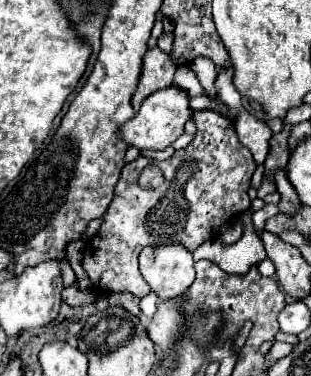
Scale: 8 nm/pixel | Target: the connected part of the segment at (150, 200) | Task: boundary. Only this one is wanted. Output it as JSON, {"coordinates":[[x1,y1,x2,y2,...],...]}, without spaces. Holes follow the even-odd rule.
{"coordinates":[[216,109,194,111,194,123,198,127,196,137,170,159,158,163,138,157,124,165,114,199,104,213,104,223,94,239,84,247,82,267,98,293,130,291,136,297,148,295,150,285,138,269,142,247,182,243,188,251,194,251,204,241,216,239,220,227,230,217,250,207,248,189,256,163,250,149,238,141,234,123],[152,163,162,171,164,183,156,189,142,189,138,185,140,171]]}

